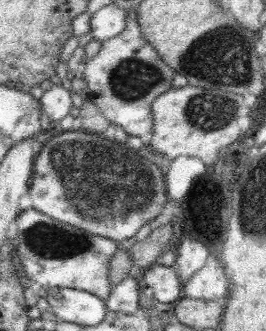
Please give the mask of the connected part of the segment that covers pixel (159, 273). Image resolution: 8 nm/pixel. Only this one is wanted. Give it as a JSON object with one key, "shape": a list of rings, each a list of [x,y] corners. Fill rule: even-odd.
{"shape":[[[155,263],[146,269],[143,277],[146,287],[153,290],[155,299],[161,303],[173,303],[183,297],[177,272],[173,267]]]}

